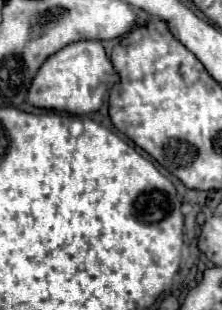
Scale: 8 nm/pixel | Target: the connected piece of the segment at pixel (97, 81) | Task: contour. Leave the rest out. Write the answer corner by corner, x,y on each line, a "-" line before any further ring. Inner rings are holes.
78,41
66,45
64,49
56,51
44,65
38,69
32,85
28,89
28,103
40,109
54,109
66,111
70,115
86,115
98,111
104,99
106,89
118,81
118,75
104,55
104,47
100,41

